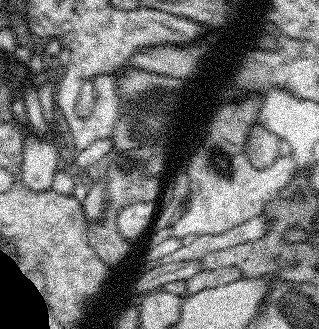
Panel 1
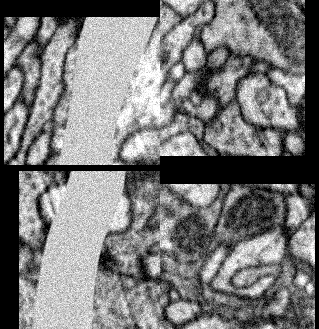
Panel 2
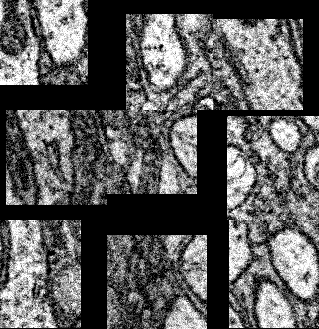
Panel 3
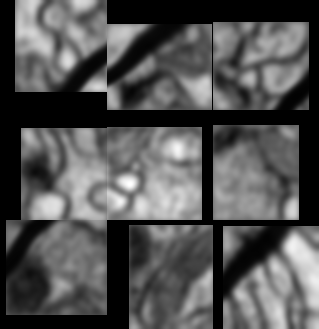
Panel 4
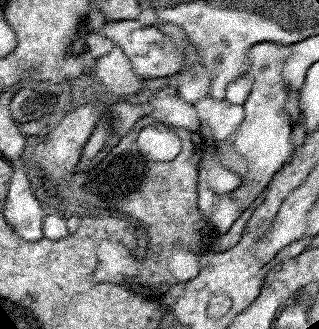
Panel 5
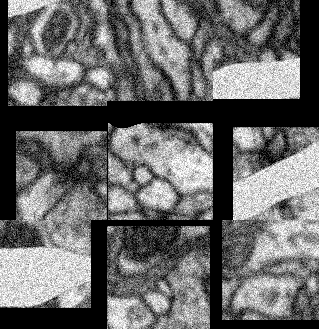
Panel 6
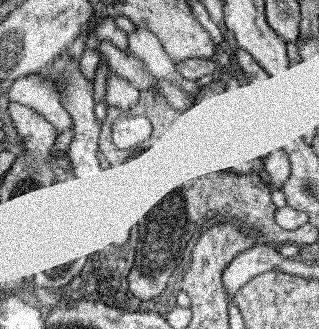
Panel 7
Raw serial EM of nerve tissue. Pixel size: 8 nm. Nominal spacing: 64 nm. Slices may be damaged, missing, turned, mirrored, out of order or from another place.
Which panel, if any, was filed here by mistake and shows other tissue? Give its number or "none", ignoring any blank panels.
3

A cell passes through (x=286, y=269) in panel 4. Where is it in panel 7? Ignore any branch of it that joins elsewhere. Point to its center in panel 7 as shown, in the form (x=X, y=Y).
(x=282, y=13)

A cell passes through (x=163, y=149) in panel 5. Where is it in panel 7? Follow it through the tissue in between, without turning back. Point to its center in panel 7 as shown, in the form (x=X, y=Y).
(x=127, y=134)

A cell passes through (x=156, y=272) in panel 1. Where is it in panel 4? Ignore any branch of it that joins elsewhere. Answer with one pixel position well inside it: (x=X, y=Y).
(x=275, y=310)

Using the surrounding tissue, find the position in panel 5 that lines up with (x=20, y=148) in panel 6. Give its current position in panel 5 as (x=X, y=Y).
(x=148, y=232)

